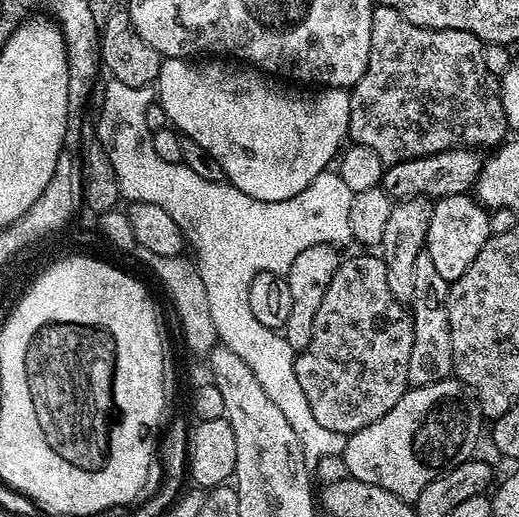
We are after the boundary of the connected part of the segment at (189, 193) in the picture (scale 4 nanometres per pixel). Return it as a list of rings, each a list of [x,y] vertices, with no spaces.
[[[111,79],[104,90],[104,102],[97,116],[97,138],[108,154],[108,162],[112,162],[112,170],[116,170],[118,194],[123,201],[130,204],[152,202],[152,206],[160,206],[180,226],[185,243],[194,247],[198,255],[196,267],[200,278],[204,282],[204,294],[208,294],[208,311],[212,314],[212,326],[216,326],[216,334],[221,347],[232,350],[246,365],[252,374],[256,374],[256,382],[264,386],[264,394],[276,402],[276,406],[284,418],[288,418],[288,426],[292,426],[296,438],[300,438],[300,446],[304,450],[307,461],[317,462],[329,456],[341,456],[346,449],[346,437],[336,430],[328,430],[320,426],[308,406],[308,398],[304,398],[304,390],[300,390],[300,382],[296,379],[296,366],[294,348],[288,346],[285,335],[281,331],[264,326],[256,322],[252,314],[252,306],[248,306],[248,286],[252,286],[252,278],[261,272],[276,272],[285,274],[296,262],[304,250],[310,246],[321,244],[351,243],[348,214],[352,207],[354,192],[348,188],[347,183],[334,170],[321,172],[300,194],[292,198],[284,198],[284,202],[264,202],[244,194],[239,188],[229,182],[217,180],[208,182],[208,178],[200,178],[200,174],[188,170],[184,163],[173,164],[163,162],[152,146],[154,133],[150,132],[145,121],[146,107],[152,102],[150,88],[137,88],[124,86],[124,82]]]

